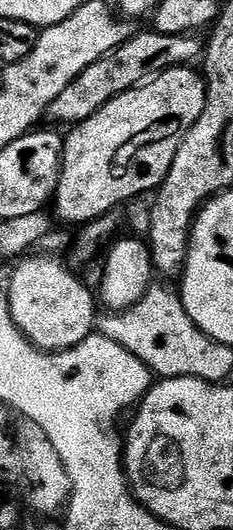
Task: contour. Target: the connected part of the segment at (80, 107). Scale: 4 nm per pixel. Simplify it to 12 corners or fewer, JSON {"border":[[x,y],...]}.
{"border":[[138,30],[87,65],[47,112],[76,125],[203,55],[196,34]]}

